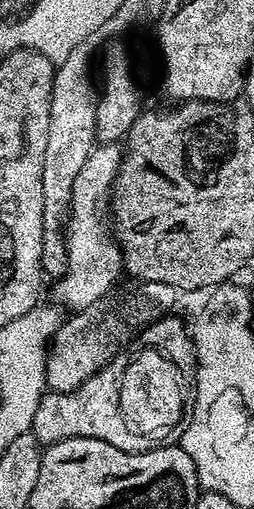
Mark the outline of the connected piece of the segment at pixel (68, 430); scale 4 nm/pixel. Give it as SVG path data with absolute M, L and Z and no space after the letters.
M115 359L70 393L45 392L38 403L38 411L34 411L34 423L30 430L41 446L47 447L62 439L93 437L127 453L144 452L139 441L127 436L124 426L120 424L118 387L122 383L124 366L123 360Z

